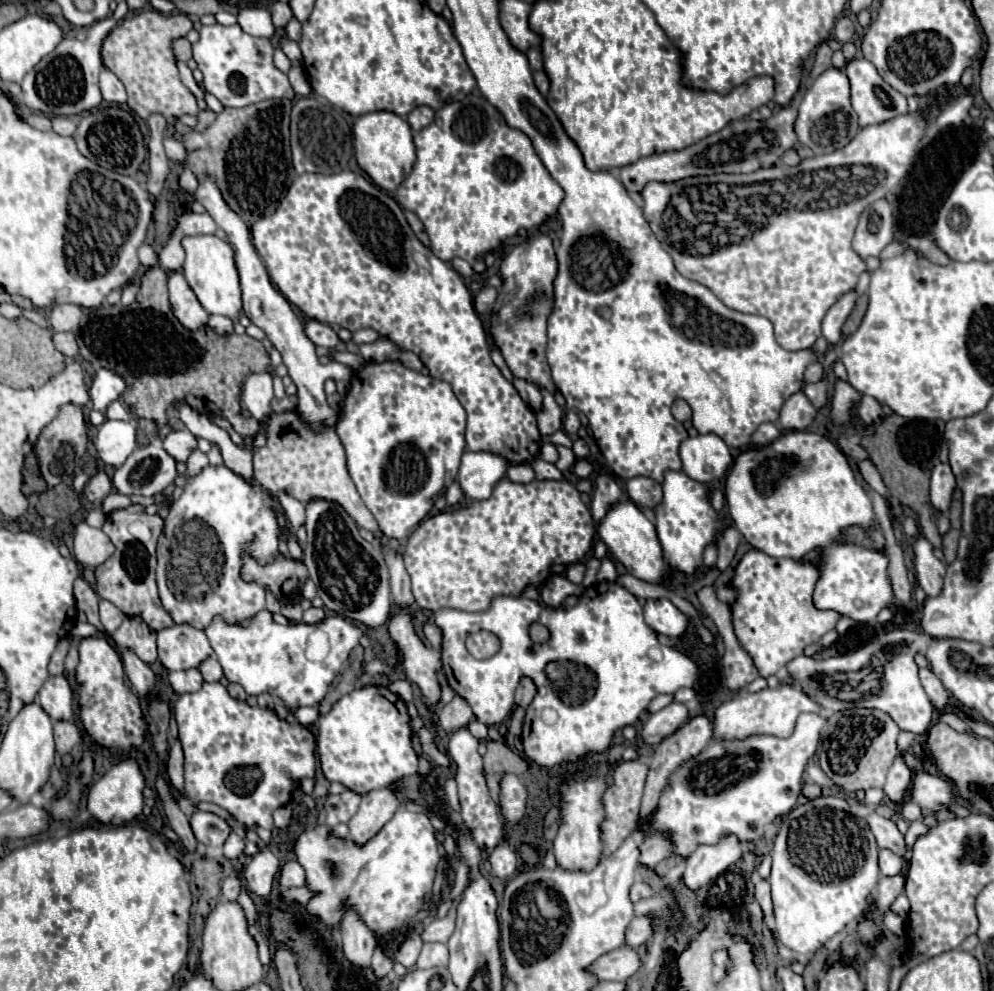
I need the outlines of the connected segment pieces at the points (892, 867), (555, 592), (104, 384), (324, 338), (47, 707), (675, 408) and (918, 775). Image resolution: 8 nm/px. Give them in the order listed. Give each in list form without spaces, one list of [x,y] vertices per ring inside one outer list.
[[[879,850],[879,870],[883,876],[895,876],[903,870],[903,858],[891,850]]]
[[[551,576],[543,588],[541,588],[541,598],[547,606],[561,606],[561,602],[567,598],[567,596],[577,596],[579,594],[579,586],[569,582],[567,578],[563,576]]]
[[[99,370],[99,374],[93,380],[91,386],[91,402],[93,402],[93,410],[105,410],[113,400],[121,398],[125,390],[125,382],[123,378],[119,378],[115,372],[109,370]]]
[[[307,320],[305,332],[307,332],[309,340],[311,340],[315,346],[335,348],[335,344],[339,342],[337,332],[335,332],[329,324],[323,324],[323,322],[317,322],[317,320]]]
[[[51,676],[39,690],[39,706],[51,720],[71,720],[73,716],[73,692],[65,676]]]
[[[675,400],[673,406],[671,406],[671,412],[673,412],[675,420],[679,420],[679,422],[685,422],[685,420],[691,418],[691,408],[685,400]]]
[[[919,770],[913,774],[909,798],[921,806],[923,814],[933,814],[937,810],[943,810],[945,804],[953,804],[955,792],[951,782],[943,776]]]

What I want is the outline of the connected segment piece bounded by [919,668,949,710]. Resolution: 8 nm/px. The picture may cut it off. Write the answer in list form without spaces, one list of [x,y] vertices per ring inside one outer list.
[[[919,668],[919,680],[921,680],[927,696],[931,698],[933,706],[937,710],[945,710],[947,704],[949,704],[949,692],[941,684],[941,680],[929,668]]]

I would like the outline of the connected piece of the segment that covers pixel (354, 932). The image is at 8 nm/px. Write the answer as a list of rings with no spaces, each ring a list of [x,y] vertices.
[[[347,910],[341,922],[341,938],[343,938],[343,954],[345,958],[359,968],[371,966],[373,950],[377,948],[377,938],[371,934],[371,930],[361,922],[361,918]]]

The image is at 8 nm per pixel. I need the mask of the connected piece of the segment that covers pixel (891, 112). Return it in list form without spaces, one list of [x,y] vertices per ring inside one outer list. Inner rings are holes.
[[[853,58],[845,66],[851,84],[851,106],[859,116],[859,126],[871,126],[907,114],[907,100],[877,74],[865,58]]]

